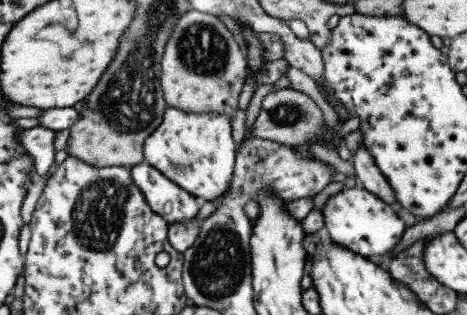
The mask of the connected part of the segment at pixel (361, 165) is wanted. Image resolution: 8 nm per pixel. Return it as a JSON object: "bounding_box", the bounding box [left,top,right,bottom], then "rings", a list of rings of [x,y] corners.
{"bounding_box":[351,143,397,204],"rings":[[[358,143],[356,152],[351,157],[356,177],[363,183],[363,189],[375,194],[388,204],[397,203],[395,191],[377,167],[373,155],[367,151],[367,147],[363,143]]]}

